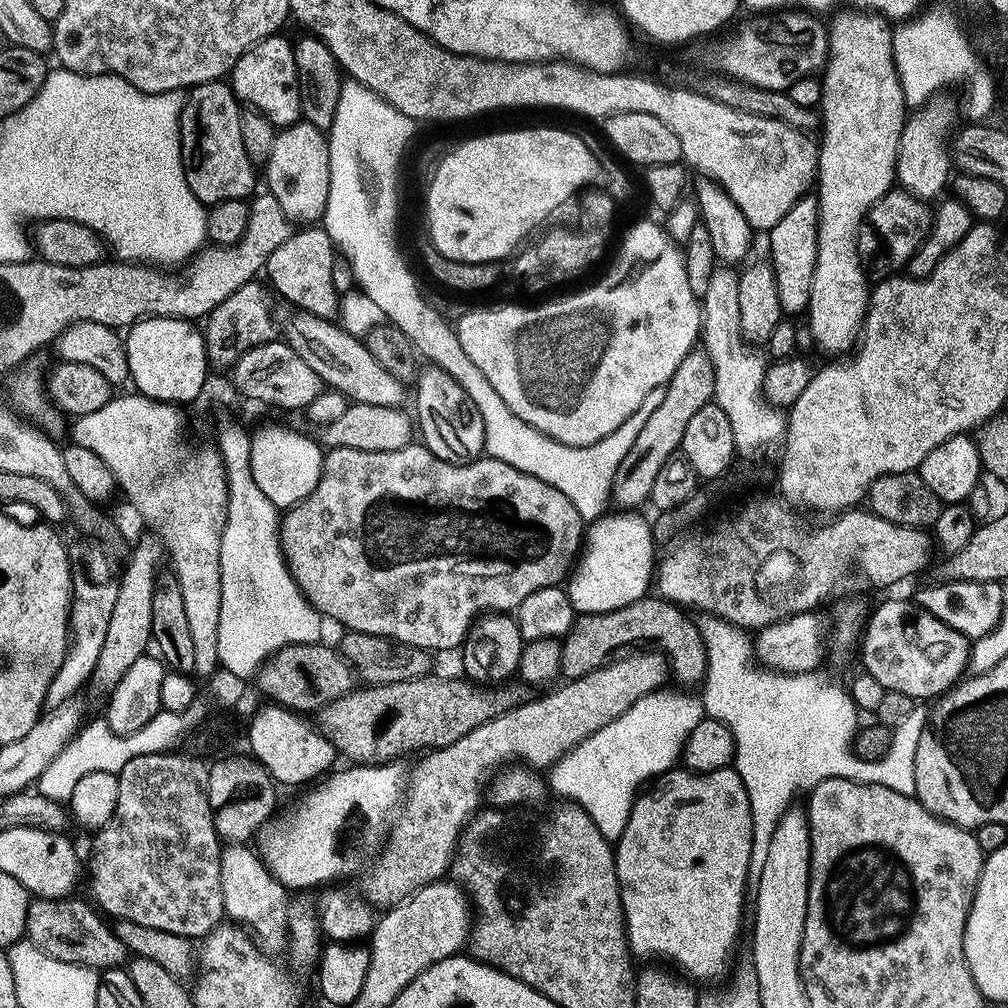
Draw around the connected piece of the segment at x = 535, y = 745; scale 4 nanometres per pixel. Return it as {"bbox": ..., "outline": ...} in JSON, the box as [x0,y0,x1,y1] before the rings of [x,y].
{"bbox":[364,650,670,910],"outline":[[[653,650],[653,652],[636,652],[633,654],[633,656],[624,656],[621,658],[621,660],[616,660],[616,661],[615,660],[616,659],[613,659],[611,662],[605,664],[603,668],[595,668],[593,670],[593,672],[591,672],[590,674],[586,674],[585,676],[579,676],[577,680],[568,680],[567,682],[561,683],[559,686],[556,686],[556,687],[561,686],[561,688],[553,687],[551,689],[551,691],[553,690],[553,692],[550,693],[549,696],[540,696],[537,698],[537,700],[529,700],[529,698],[528,698],[528,699],[525,699],[523,702],[517,703],[515,706],[510,707],[510,709],[508,709],[508,711],[506,711],[502,714],[498,714],[496,717],[491,718],[491,720],[488,722],[483,722],[482,726],[478,726],[477,729],[474,729],[471,732],[469,732],[468,734],[466,734],[466,736],[464,738],[459,738],[452,745],[446,745],[444,748],[438,748],[438,749],[429,751],[427,753],[427,755],[425,755],[425,756],[428,756],[425,758],[425,760],[420,760],[417,762],[416,769],[414,769],[413,772],[411,769],[410,775],[407,777],[407,780],[406,780],[406,796],[407,796],[407,799],[410,798],[413,800],[413,804],[410,805],[409,808],[407,808],[407,806],[404,806],[404,807],[401,807],[399,809],[398,820],[399,820],[399,816],[400,816],[400,828],[393,827],[391,829],[391,832],[390,832],[390,844],[391,844],[391,840],[392,840],[392,860],[377,859],[375,861],[375,864],[377,863],[376,869],[373,870],[372,877],[370,877],[369,880],[366,881],[364,884],[365,890],[368,891],[368,894],[366,894],[367,903],[370,904],[373,909],[376,909],[376,910],[387,910],[387,909],[389,909],[393,904],[397,904],[397,903],[399,903],[400,900],[406,899],[409,895],[418,891],[420,888],[425,887],[428,884],[434,883],[435,880],[441,879],[441,877],[443,877],[445,875],[445,873],[447,873],[449,871],[449,869],[451,869],[452,858],[453,858],[453,856],[456,855],[456,846],[460,842],[461,832],[463,832],[464,827],[466,827],[466,825],[468,824],[468,821],[472,819],[473,815],[475,813],[481,811],[482,803],[480,804],[480,796],[481,796],[481,800],[482,800],[482,790],[481,790],[481,794],[480,794],[480,783],[482,783],[483,780],[486,779],[487,776],[491,774],[492,768],[497,767],[496,769],[499,769],[501,766],[504,766],[504,765],[499,766],[499,764],[504,764],[507,762],[507,760],[510,760],[509,762],[523,762],[525,765],[527,765],[527,767],[529,767],[531,769],[535,769],[535,770],[543,770],[542,768],[544,768],[544,770],[551,769],[552,765],[557,764],[559,762],[559,760],[561,760],[561,758],[563,758],[565,756],[566,753],[572,751],[572,749],[575,748],[576,745],[581,744],[581,742],[584,741],[590,734],[594,734],[598,730],[602,730],[602,726],[606,726],[610,722],[614,722],[616,719],[618,719],[622,715],[623,712],[625,712],[626,710],[630,710],[630,706],[634,706],[634,702],[638,702],[639,700],[641,700],[641,698],[648,695],[649,692],[654,692],[654,691],[663,689],[665,687],[665,685],[667,685],[664,683],[666,683],[667,680],[670,680],[670,665],[668,662],[668,658],[667,658],[667,656],[664,655],[663,652],[661,652],[659,650]]]}

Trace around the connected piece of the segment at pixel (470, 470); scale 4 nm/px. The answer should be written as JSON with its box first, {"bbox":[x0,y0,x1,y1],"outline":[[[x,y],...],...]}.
{"bbox":[432,456,586,567],"outline":[[[437,456],[432,460],[432,502],[450,500],[460,506],[478,506],[482,500],[494,496],[508,498],[524,518],[540,520],[540,524],[544,524],[552,534],[550,560],[570,558],[572,560],[566,560],[566,567],[573,567],[586,536],[586,521],[578,514],[574,502],[570,502],[570,498],[562,494],[562,490],[542,482],[536,476],[528,476],[501,460],[481,458],[469,460],[466,464],[451,464]]]}

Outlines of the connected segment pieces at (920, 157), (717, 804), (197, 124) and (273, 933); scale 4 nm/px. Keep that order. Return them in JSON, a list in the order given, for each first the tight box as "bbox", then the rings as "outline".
[{"bbox":[896,98,953,201],"outline":[[[944,98],[929,100],[919,110],[913,111],[916,112],[913,116],[911,113],[910,118],[905,119],[896,155],[896,184],[920,200],[931,201],[932,196],[939,197],[939,192],[950,184],[948,168],[950,169],[950,133],[953,131],[952,108],[940,99]]]},{"bbox":[614,767,752,982],"outline":[[[735,767],[713,772],[676,771],[663,773],[649,792],[641,791],[635,797],[634,819],[628,819],[614,844],[624,931],[628,933],[628,950],[633,957],[641,956],[644,962],[669,960],[692,982],[716,980],[729,975],[732,951],[744,920],[752,849],[750,798]]]},{"bbox":[180,80,258,206],"outline":[[[211,80],[195,85],[187,93],[184,108],[180,111],[180,153],[186,174],[186,186],[190,186],[194,198],[198,198],[200,204],[213,206],[231,200],[247,201],[253,195],[252,187],[256,184],[258,168],[247,156],[242,144],[241,111],[242,105],[232,92],[231,83],[224,80]]]},{"bbox":[220,845,291,956],"outline":[[[225,845],[220,855],[223,908],[233,922],[246,927],[265,955],[279,956],[289,947],[288,917],[291,915],[289,891],[269,874],[263,860],[249,845]]]}]

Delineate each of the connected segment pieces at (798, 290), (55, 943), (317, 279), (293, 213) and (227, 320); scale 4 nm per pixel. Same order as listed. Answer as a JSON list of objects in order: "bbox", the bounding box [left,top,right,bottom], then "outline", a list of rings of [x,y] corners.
[{"bbox":[767,194,820,314],"outline":[[[806,194],[798,202],[794,202],[794,206],[790,206],[790,210],[786,210],[786,214],[782,214],[782,218],[773,228],[767,229],[768,248],[772,251],[770,263],[774,274],[776,275],[776,285],[778,286],[778,302],[780,303],[780,311],[784,314],[792,314],[788,312],[807,313],[808,303],[810,302],[810,290],[814,286],[814,270],[818,262],[818,232],[820,230],[820,202],[815,195]]]},{"bbox":[26,899,129,970],"outline":[[[33,899],[26,918],[27,943],[42,950],[50,958],[58,958],[58,962],[81,964],[83,968],[97,970],[121,967],[129,959],[128,947],[116,937],[115,931],[107,924],[109,921],[94,911],[87,899],[76,899]]]},{"bbox":[266,227,342,320],"outline":[[[324,227],[301,228],[304,229],[301,232],[300,229],[293,231],[292,236],[286,238],[286,242],[282,242],[282,246],[274,250],[274,254],[270,254],[266,265],[266,277],[269,280],[267,283],[277,297],[280,295],[282,299],[289,300],[293,309],[320,316],[323,320],[332,320],[339,313],[342,299],[341,293],[335,290],[331,273],[337,263],[337,253]]]},{"bbox":[266,122,330,222],"outline":[[[297,122],[276,133],[270,156],[266,163],[268,170],[267,191],[278,198],[278,206],[293,222],[316,222],[323,217],[327,191],[330,190],[330,154],[328,136],[318,126]]]},{"bbox":[203,282,278,369],"outline":[[[253,282],[246,286],[238,286],[226,302],[218,302],[214,310],[208,313],[206,323],[203,325],[204,345],[208,355],[208,363],[213,369],[231,369],[232,365],[254,346],[273,343],[278,336],[278,320],[272,313],[272,300],[269,289],[263,283]]]}]

